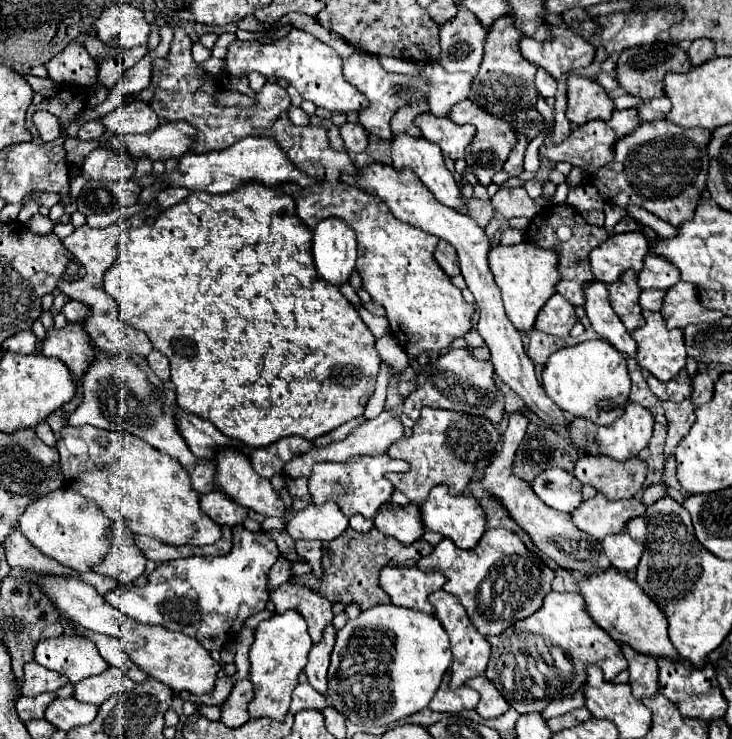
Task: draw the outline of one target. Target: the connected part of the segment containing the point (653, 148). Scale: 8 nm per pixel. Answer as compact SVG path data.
M668 120L642 122L632 136L616 142L616 158L600 168L596 176L590 176L590 182L598 186L600 194L608 204L616 206L640 206L654 216L680 226L694 218L694 210L706 190L708 176L708 142L712 132L706 128L684 130Z

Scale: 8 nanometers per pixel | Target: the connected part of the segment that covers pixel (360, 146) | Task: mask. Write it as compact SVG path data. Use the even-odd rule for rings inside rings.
M350 122L344 124L344 126L340 128L340 136L344 138L346 150L352 152L352 154L360 154L360 152L364 152L366 146L368 146L368 136L366 136L364 128L358 126L358 124L350 124Z

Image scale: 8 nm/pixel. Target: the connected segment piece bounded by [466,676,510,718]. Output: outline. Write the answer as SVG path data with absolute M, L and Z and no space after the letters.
M486 676L470 678L466 684L474 690L478 690L478 694L480 694L480 702L476 706L476 712L482 718L498 718L500 714L504 714L510 708L508 702L504 700L504 696L494 688L494 684Z

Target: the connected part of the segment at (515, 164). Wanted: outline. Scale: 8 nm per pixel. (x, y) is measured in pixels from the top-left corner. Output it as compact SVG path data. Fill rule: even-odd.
M518 134L518 144L516 144L516 148L510 152L510 156L508 156L508 160L504 162L504 168L502 168L506 174L510 174L510 176L520 176L520 172L524 170L524 168L522 168L522 158L524 158L526 146L528 146L526 136L524 136L524 134Z

